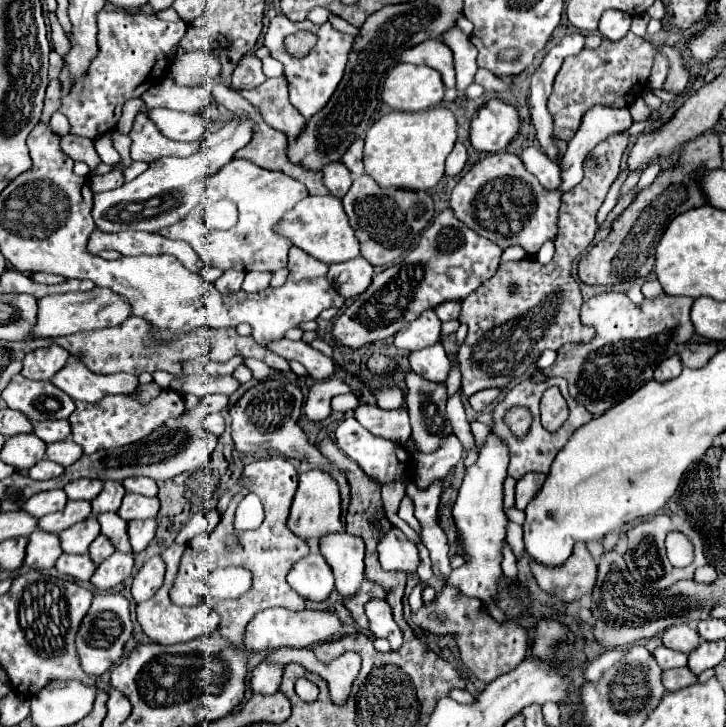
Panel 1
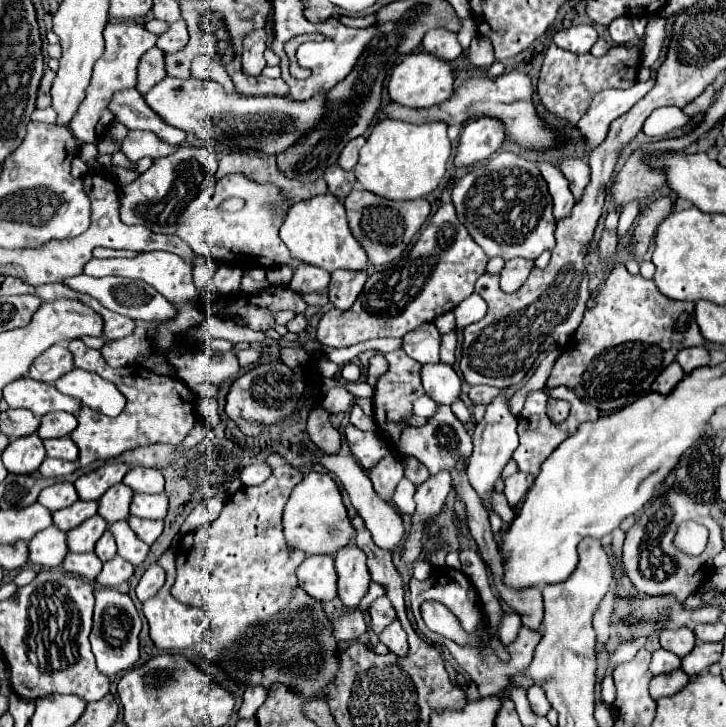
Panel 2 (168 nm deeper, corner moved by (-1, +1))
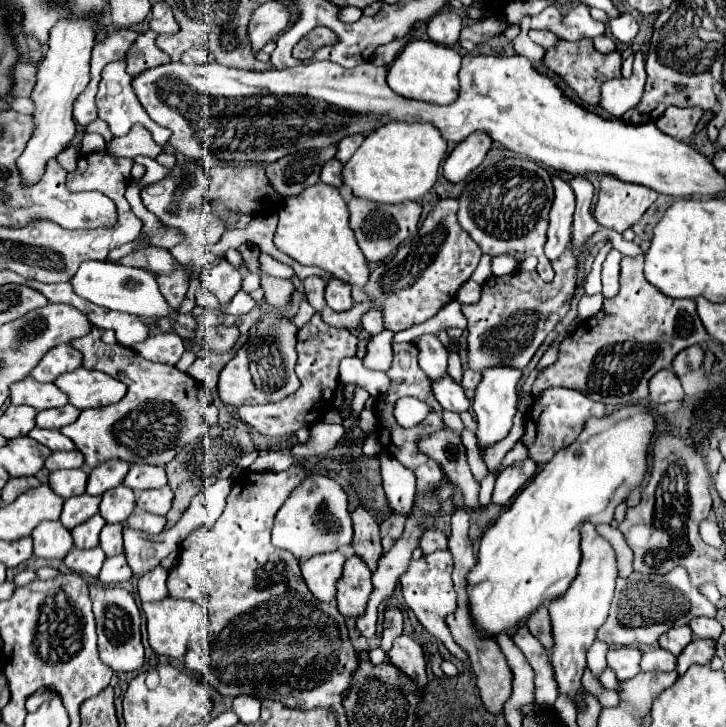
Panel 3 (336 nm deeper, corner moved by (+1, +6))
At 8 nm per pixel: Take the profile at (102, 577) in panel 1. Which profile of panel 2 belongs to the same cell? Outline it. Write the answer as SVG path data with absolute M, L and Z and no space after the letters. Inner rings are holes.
M115 555L111 561L103 563L103 569L95 581L101 587L117 587L119 583L127 581L131 575L133 575L133 565L129 561L125 561L123 557Z

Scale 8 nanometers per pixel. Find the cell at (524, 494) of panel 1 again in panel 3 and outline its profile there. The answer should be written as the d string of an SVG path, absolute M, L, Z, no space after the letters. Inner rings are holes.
M523 460L517 462L513 466L507 466L499 472L497 482L495 482L495 490L493 490L493 504L507 504L537 472L537 462L533 460Z

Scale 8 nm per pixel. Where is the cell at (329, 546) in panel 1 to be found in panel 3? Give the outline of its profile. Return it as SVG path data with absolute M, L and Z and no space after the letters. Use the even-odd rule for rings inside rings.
M351 556L345 562L341 580L337 582L337 610L345 618L363 616L371 592L373 584L367 564L361 558Z

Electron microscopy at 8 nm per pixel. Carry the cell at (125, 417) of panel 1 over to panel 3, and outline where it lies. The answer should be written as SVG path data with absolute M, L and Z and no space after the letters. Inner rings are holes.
M97 328L73 340L71 346L83 352L83 366L87 370L105 372L127 386L127 396L117 404L83 410L73 424L61 428L61 432L75 442L77 450L85 454L87 470L107 460L165 466L183 446L209 432L209 424L201 414L199 384L187 372L181 372L177 366L149 362L121 344L103 344L101 330Z

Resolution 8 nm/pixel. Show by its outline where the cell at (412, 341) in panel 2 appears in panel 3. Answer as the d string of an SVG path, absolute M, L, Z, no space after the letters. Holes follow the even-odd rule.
M423 334L413 344L421 350L419 352L419 366L429 376L429 380L439 380L447 374L447 348L437 340L435 334Z

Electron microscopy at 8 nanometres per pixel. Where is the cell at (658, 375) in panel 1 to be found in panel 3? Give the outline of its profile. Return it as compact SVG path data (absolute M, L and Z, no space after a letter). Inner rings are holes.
M661 370L649 380L649 394L651 400L661 406L667 402L681 402L683 400L683 388L679 378L673 374L673 370Z

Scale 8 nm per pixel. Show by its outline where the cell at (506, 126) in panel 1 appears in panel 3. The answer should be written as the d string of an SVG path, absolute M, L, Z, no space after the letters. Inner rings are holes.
M485 132L471 134L467 140L457 144L457 148L447 156L443 164L443 176L453 184L463 182L481 164L489 148L491 140Z

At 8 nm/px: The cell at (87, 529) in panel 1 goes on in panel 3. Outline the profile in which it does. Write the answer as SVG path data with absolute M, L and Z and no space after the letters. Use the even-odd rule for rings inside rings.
M95 514L93 518L89 518L87 522L83 522L81 526L73 528L73 540L77 548L95 548L99 544L99 532L107 522L103 520L101 514Z

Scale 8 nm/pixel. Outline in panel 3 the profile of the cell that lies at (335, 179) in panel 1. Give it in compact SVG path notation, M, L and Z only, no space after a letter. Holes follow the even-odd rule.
M331 158L329 162L325 162L325 166L323 166L323 170L321 170L321 182L331 184L331 186L335 186L335 188L341 188L341 186L343 186L341 170L343 170L343 164L337 162L335 158Z

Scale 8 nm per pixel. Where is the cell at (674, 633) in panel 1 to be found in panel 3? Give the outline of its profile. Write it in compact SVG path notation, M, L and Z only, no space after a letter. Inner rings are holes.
M679 626L679 628L671 628L669 632L665 632L659 638L659 646L673 652L675 656L681 654L681 650L693 640L693 632L689 626Z

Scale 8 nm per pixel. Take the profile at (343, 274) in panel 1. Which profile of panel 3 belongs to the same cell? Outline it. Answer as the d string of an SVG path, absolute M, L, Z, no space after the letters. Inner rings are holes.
M333 278L327 288L325 288L325 300L327 300L327 306L337 310L337 312L345 312L353 306L353 300L351 300L351 286L349 284L343 284L341 280Z

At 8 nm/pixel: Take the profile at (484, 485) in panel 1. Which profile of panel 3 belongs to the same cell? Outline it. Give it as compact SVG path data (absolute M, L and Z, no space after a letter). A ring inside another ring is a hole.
M489 366L481 370L481 382L477 384L473 410L477 418L477 440L479 448L495 444L497 440L505 438L513 426L513 416L517 412L517 384L523 372L513 366Z

